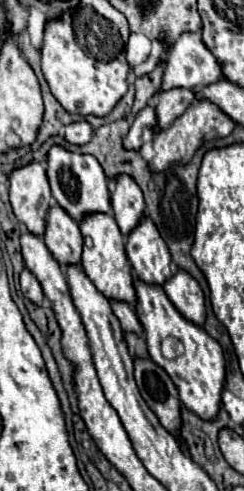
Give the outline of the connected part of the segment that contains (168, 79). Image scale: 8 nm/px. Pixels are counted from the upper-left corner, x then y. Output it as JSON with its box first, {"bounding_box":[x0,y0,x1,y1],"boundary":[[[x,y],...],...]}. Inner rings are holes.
{"bounding_box":[160,34,224,90],"boundary":[[[182,34],[178,42],[168,50],[166,74],[160,90],[174,86],[206,88],[224,78],[220,62],[206,48],[200,34]]]}

